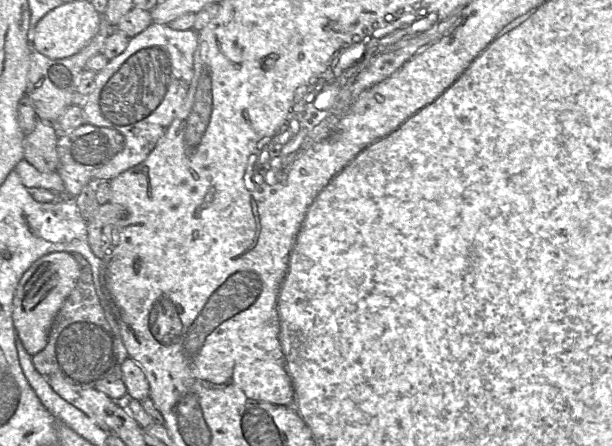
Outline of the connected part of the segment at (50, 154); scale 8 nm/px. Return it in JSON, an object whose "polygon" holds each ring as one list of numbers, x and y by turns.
{"polygon":[[38,120,34,130,26,134,24,159,41,173,57,172,59,134,54,124]]}

